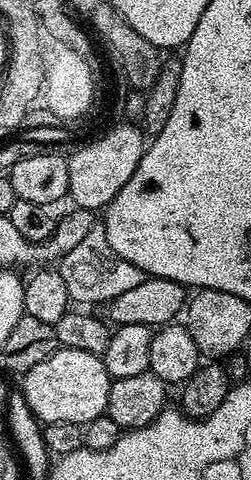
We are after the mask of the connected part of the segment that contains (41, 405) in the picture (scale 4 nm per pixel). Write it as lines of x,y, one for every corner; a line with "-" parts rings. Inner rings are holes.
61,347
51,353
47,361
39,361
35,369
24,372
22,379
25,380
19,384
19,390
25,395
27,405
42,424
71,421
84,425
105,414
111,380
104,358
100,355
83,353
83,349

